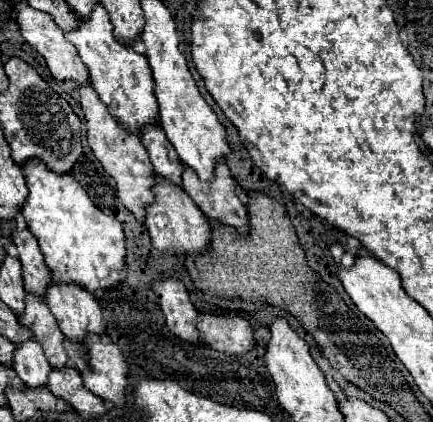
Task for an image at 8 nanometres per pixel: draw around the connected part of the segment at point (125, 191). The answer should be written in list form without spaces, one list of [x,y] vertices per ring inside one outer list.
[[[93,87],[79,89],[79,99],[85,113],[87,141],[93,149],[93,155],[103,165],[103,169],[117,181],[117,195],[121,203],[137,217],[139,223],[145,223],[145,207],[149,207],[155,201],[155,195],[151,191],[155,185],[155,171],[147,157],[147,149],[143,147],[137,135],[127,133],[119,125],[115,125],[113,117],[109,117],[109,111],[105,109],[105,105],[101,105],[101,99],[97,97]]]

